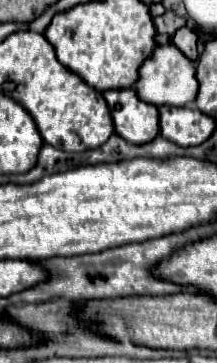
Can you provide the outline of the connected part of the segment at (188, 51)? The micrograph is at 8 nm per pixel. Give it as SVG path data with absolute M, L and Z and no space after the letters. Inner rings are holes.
M180 28L180 30L172 36L172 42L178 46L178 50L180 50L186 58L190 58L190 60L196 60L196 58L198 58L196 40L198 40L198 36L196 36L190 28Z

